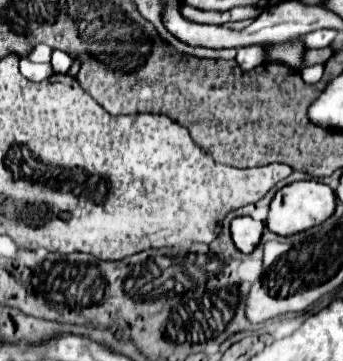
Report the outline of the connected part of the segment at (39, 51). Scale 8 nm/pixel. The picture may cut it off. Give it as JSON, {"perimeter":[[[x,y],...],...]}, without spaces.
{"perimeter":[[[45,44],[33,46],[33,50],[25,56],[29,62],[49,62],[51,60],[51,48]]]}

